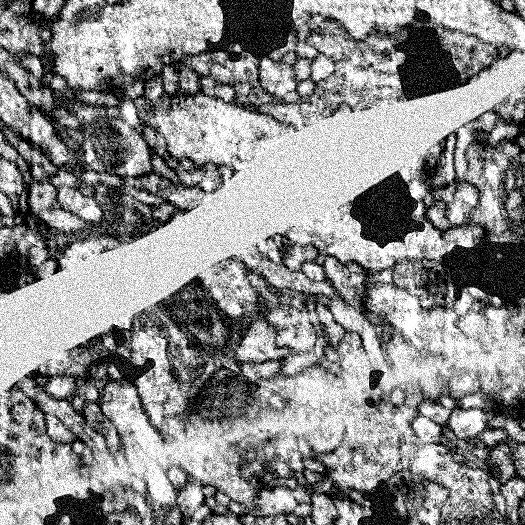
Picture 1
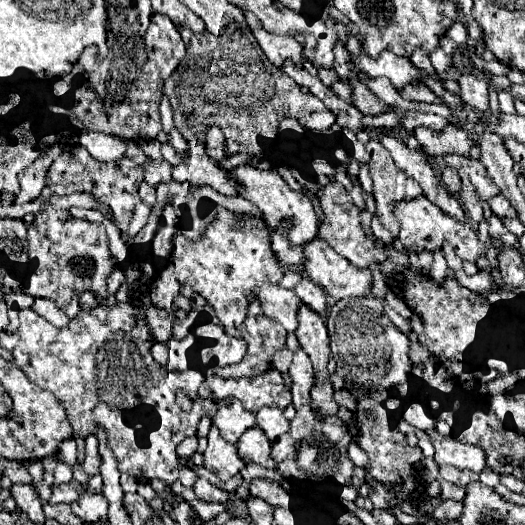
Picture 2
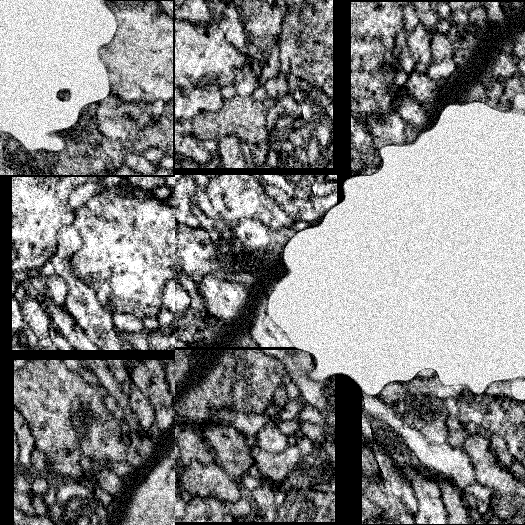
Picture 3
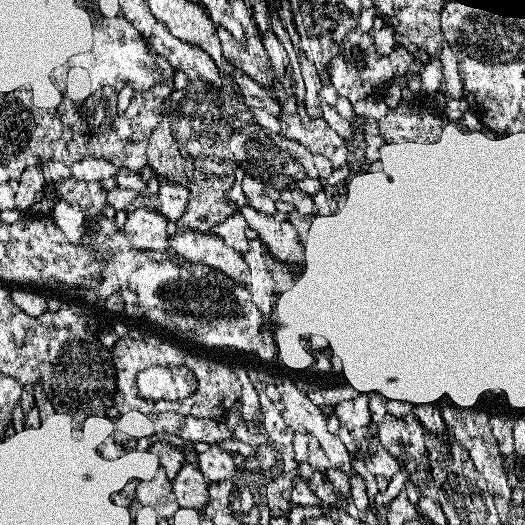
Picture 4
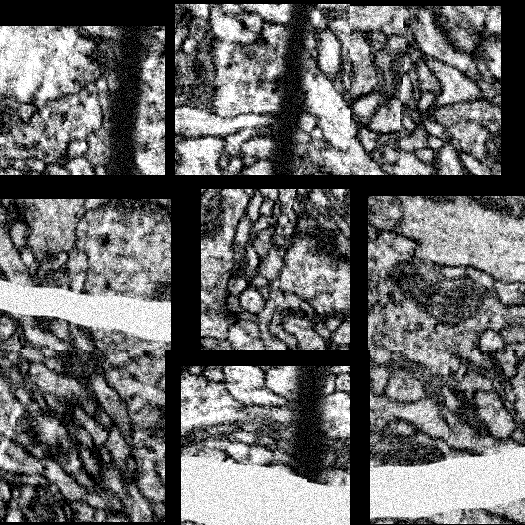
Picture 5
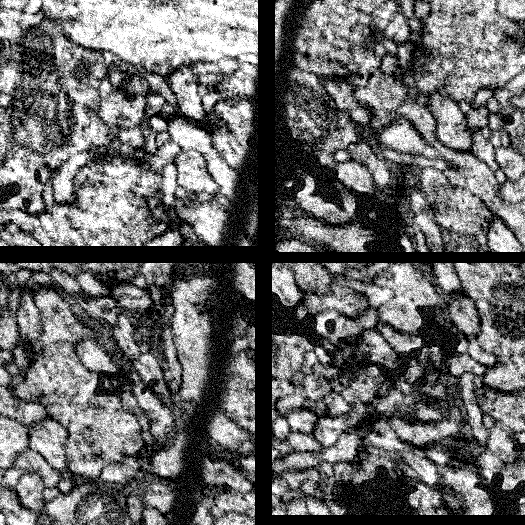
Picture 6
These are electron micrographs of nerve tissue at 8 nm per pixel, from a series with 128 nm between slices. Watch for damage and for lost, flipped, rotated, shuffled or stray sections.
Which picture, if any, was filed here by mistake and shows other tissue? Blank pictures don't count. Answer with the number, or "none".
none

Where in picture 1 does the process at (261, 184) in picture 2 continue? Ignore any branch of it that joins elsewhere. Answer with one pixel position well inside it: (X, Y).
(111, 145)

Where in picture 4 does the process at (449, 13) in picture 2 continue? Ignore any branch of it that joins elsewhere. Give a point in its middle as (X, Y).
(358, 73)

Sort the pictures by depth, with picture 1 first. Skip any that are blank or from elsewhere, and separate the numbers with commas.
1, 6, 3, 5, 4, 2

